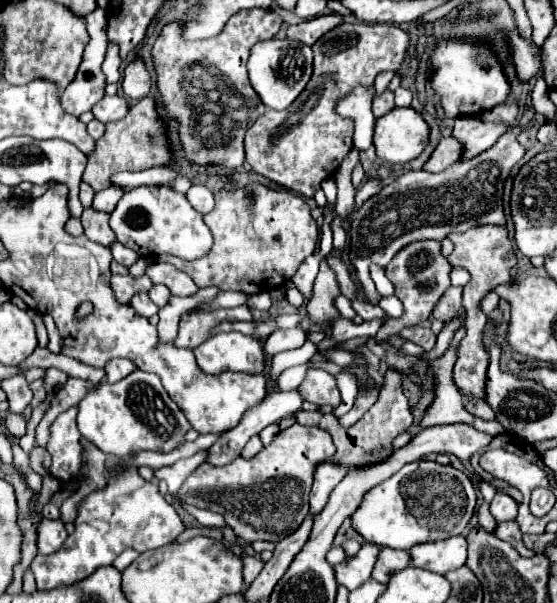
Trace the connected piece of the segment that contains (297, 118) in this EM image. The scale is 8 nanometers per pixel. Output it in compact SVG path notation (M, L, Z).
M344 22L336 26L332 32L326 32L320 40L314 42L314 72L304 88L304 92L288 106L288 110L274 112L268 110L260 116L246 132L246 162L254 168L254 172L266 176L268 180L294 190L300 196L312 198L320 188L322 180L332 176L340 166L344 156L352 150L352 122L340 118L334 112L334 104L338 98L348 94L358 84L374 84L374 76L382 70L398 70L408 46L408 34L398 26L390 24L364 24L364 22Z

